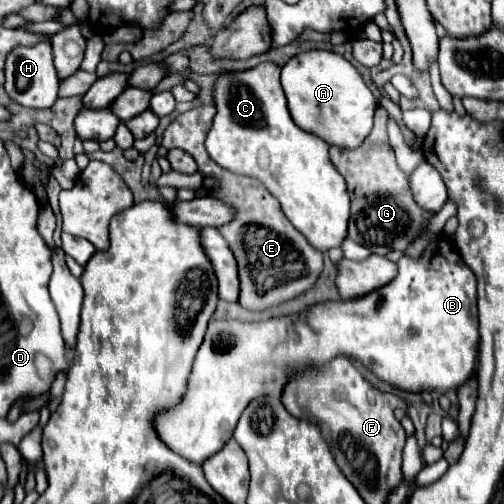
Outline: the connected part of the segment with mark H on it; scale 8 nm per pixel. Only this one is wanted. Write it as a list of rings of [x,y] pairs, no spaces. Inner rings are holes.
[[[41,41],[35,47],[17,47],[9,53],[5,63],[5,91],[7,95],[17,101],[23,107],[29,109],[49,109],[57,101],[59,81],[53,67],[53,55],[51,55],[51,43]]]

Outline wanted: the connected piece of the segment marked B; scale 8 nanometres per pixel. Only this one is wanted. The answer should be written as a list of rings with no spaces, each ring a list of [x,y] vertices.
[[[441,231],[429,243],[431,245],[417,259],[403,255],[397,262],[397,277],[383,289],[377,289],[361,299],[317,305],[309,313],[299,317],[247,323],[247,341],[225,341],[225,337],[221,337],[223,331],[219,331],[217,325],[211,323],[195,357],[183,399],[177,405],[163,409],[161,415],[155,415],[153,419],[159,439],[167,443],[167,447],[171,447],[171,451],[175,451],[177,455],[201,465],[205,459],[221,451],[223,445],[233,437],[233,429],[251,399],[263,395],[279,397],[293,365],[319,365],[331,361],[335,355],[357,359],[381,381],[403,391],[421,393],[425,389],[437,389],[441,393],[447,393],[451,389],[459,389],[477,371],[479,323],[475,273],[465,265],[463,257],[455,251],[457,247],[451,243],[445,231]]]

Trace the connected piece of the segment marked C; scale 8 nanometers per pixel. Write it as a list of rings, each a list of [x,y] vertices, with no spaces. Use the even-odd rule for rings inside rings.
[[[261,63],[249,71],[219,75],[215,85],[215,105],[217,115],[205,141],[211,159],[233,173],[259,179],[279,199],[285,217],[297,231],[301,231],[303,237],[307,237],[311,247],[315,247],[321,253],[341,247],[341,243],[347,239],[347,223],[349,223],[347,183],[337,173],[337,169],[331,167],[327,143],[295,127],[287,111],[285,93],[279,81],[279,67],[275,63]]]

